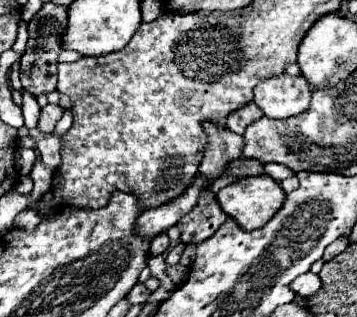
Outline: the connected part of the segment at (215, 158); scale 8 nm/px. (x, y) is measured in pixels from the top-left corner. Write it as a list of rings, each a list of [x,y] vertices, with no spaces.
[[[203,122],[203,130],[207,134],[207,148],[199,164],[203,176],[219,174],[231,160],[241,158],[243,138],[239,134],[231,132],[227,126],[215,126],[213,122]]]

